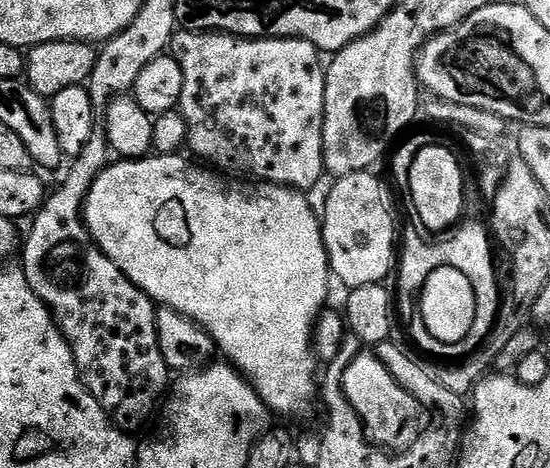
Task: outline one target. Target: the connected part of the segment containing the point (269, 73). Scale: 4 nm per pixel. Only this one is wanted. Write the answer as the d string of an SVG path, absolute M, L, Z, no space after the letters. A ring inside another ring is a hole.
M176 31L173 37L173 55L181 68L181 94L177 111L187 127L186 147L191 147L190 155L198 158L204 165L218 170L231 178L246 178L260 184L280 184L286 188L308 190L325 176L323 166L323 111L325 110L325 71L324 61L319 49L308 40L298 40L296 36L269 36L266 38L244 38L222 32Z

